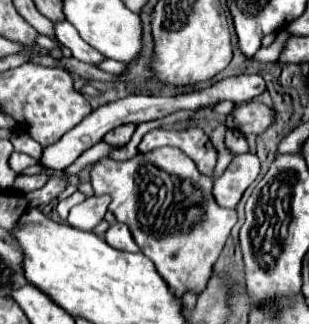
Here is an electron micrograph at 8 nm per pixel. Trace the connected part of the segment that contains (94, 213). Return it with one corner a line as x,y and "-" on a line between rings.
107,195
87,197
83,203
79,203
71,209
69,223
77,229
91,231
95,225
99,225
103,221
103,215
107,213
109,203
111,203
111,197
107,197

